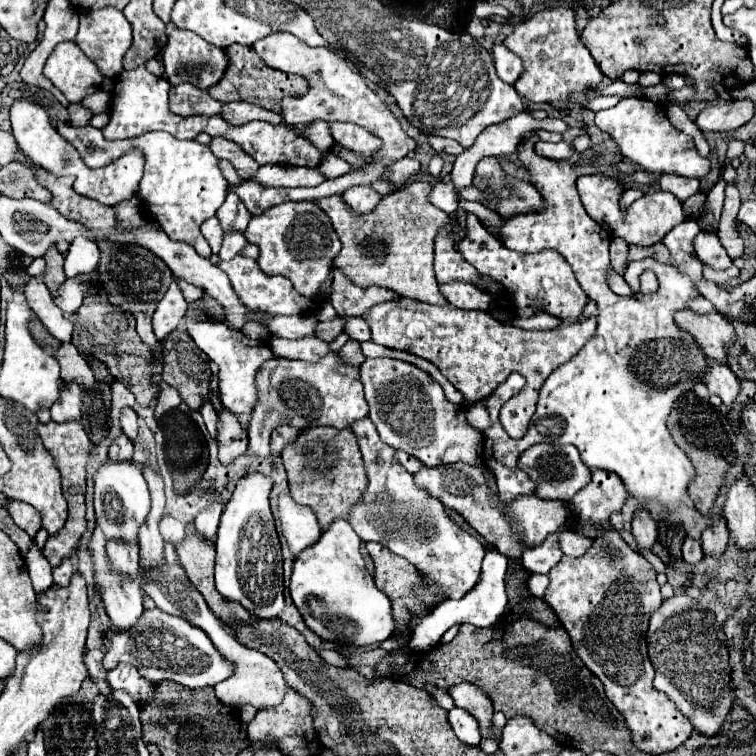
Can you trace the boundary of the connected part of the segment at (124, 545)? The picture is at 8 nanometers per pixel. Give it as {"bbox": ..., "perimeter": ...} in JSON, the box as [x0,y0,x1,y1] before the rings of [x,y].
{"bbox":[107,540,139,578],"perimeter":[[[109,540],[107,556],[119,574],[129,574],[137,578],[137,572],[139,572],[139,542],[137,540],[133,542]]]}

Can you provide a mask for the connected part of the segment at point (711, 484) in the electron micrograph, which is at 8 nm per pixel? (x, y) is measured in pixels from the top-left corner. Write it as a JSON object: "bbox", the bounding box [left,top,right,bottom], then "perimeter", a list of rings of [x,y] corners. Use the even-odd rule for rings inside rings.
{"bbox":[669,392,735,514],"perimeter":[[[687,392],[685,396],[681,396],[681,400],[677,400],[677,404],[673,406],[673,412],[669,414],[669,432],[675,444],[689,456],[691,464],[695,466],[695,478],[689,484],[689,496],[701,514],[711,512],[723,476],[735,458],[735,434],[729,422],[723,418],[725,414],[719,408],[711,406],[695,392]]]}

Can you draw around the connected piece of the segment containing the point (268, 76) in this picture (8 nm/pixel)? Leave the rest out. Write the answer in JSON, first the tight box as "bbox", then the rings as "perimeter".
{"bbox":[209,44,309,112],"perimeter":[[[233,44],[229,48],[225,48],[229,54],[229,68],[225,72],[225,76],[221,78],[219,84],[215,84],[213,88],[209,88],[209,96],[213,100],[219,102],[235,102],[235,100],[243,100],[243,102],[251,102],[257,106],[263,106],[267,110],[279,112],[281,110],[281,98],[285,96],[305,96],[309,90],[309,84],[303,76],[297,74],[287,74],[281,70],[273,70],[269,68],[261,56],[257,58],[257,52],[253,50],[253,46],[241,46],[241,44]]]}

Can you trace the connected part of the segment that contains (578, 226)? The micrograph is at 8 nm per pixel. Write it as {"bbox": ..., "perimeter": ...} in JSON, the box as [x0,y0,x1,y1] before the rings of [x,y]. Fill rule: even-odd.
{"bbox":[501,132,611,286],"perimeter":[[[535,132],[525,134],[517,146],[517,158],[529,172],[529,182],[541,192],[544,208],[541,212],[527,212],[521,216],[513,216],[513,220],[501,220],[501,240],[509,250],[515,250],[515,252],[541,252],[549,248],[557,250],[559,254],[567,252],[569,256],[565,260],[569,260],[569,264],[571,260],[575,260],[575,254],[581,254],[581,266],[573,264],[573,274],[581,286],[581,268],[593,268],[597,270],[597,274],[601,274],[601,272],[607,272],[607,264],[609,264],[611,234],[603,230],[593,218],[589,218],[589,214],[585,212],[579,200],[577,186],[575,186],[579,176],[597,174],[599,170],[595,162],[579,162],[579,164],[555,162],[555,160],[569,160],[573,154],[573,148],[567,142],[549,144],[549,142],[542,140],[537,142],[537,140],[539,136]],[[547,190],[551,192],[547,194]]]}

